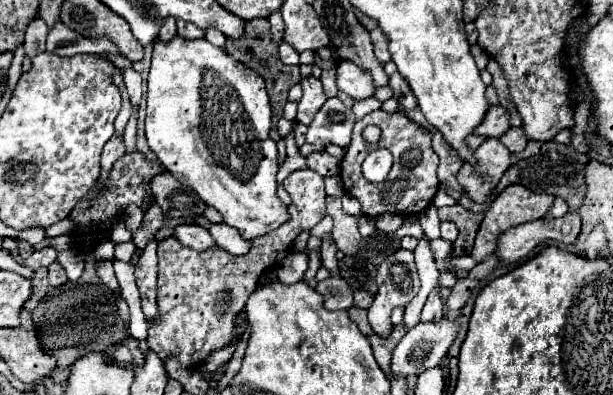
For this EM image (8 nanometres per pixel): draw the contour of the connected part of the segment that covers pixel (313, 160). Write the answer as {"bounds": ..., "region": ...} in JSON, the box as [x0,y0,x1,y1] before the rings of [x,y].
{"bounds":[308,150,338,176],"region":[[[316,150],[312,152],[308,158],[308,168],[312,168],[314,172],[322,174],[322,176],[336,176],[338,174],[338,160],[334,156],[330,156],[326,150]]]}

